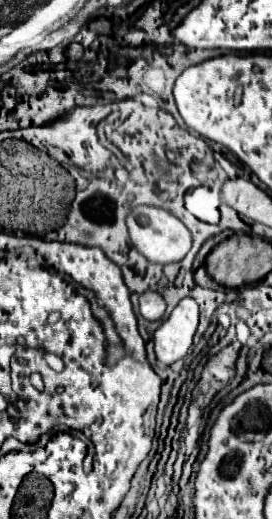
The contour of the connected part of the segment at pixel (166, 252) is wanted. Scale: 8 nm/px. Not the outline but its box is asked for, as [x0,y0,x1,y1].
[127,206,191,264]

